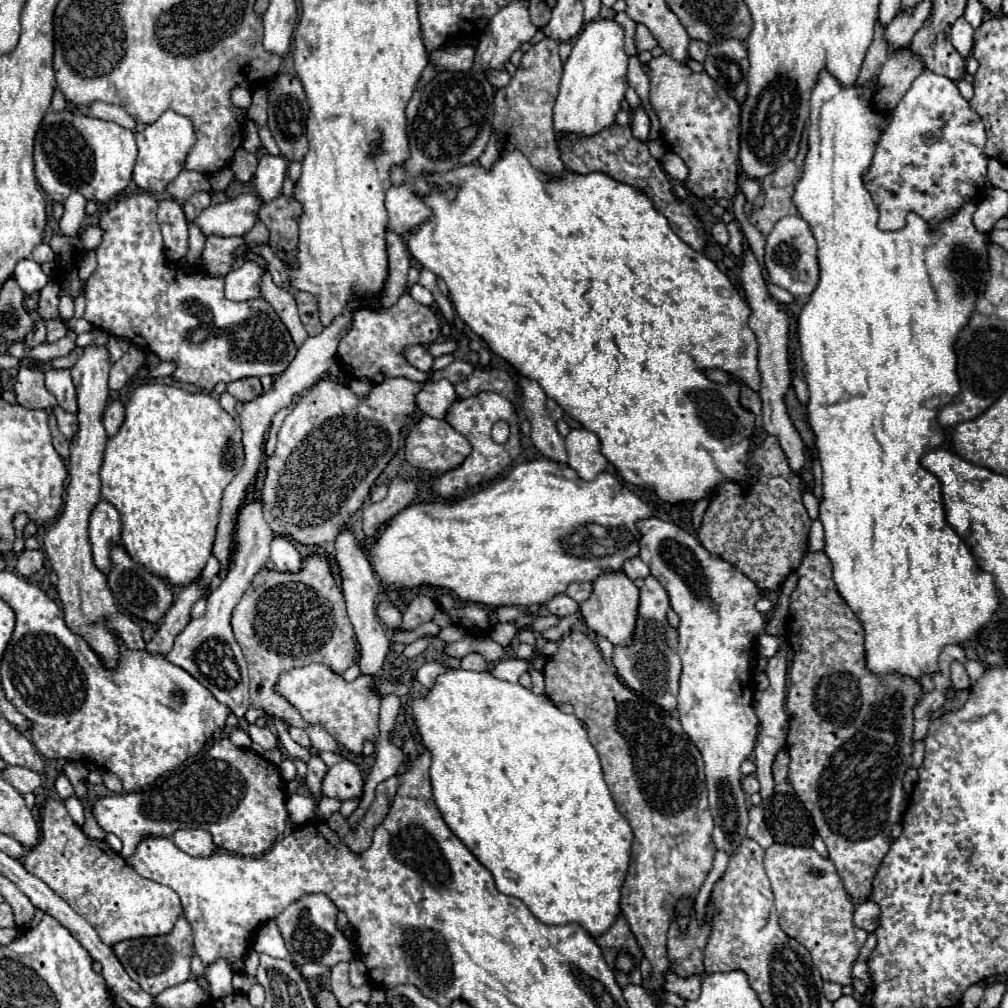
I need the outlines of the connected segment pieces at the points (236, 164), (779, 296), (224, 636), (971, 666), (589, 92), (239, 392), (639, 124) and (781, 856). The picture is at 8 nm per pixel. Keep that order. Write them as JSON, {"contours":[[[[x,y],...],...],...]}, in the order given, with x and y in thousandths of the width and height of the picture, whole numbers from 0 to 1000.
{"contours":[[[[237,146],[229,158],[229,168],[237,180],[247,180],[255,168],[255,154]]],[[[763,281],[763,291],[765,291],[765,295],[767,295],[769,299],[779,301],[779,303],[783,303],[783,301],[789,299],[789,295],[787,295],[783,289],[779,289],[779,287],[775,287],[775,285],[767,283],[767,281]]],[[[255,491],[253,495],[243,497],[235,507],[229,557],[227,563],[221,566],[219,580],[205,592],[203,610],[188,616],[188,620],[174,632],[172,644],[166,650],[168,656],[182,662],[199,680],[203,680],[217,697],[229,703],[229,707],[235,713],[243,713],[243,705],[247,697],[247,672],[245,672],[245,658],[241,654],[239,642],[229,626],[229,608],[231,602],[239,596],[241,588],[247,584],[251,570],[265,561],[271,533],[273,529],[269,527],[269,523],[261,513],[261,495]]],[[[959,655],[956,661],[962,672],[963,681],[966,681],[970,674],[975,671],[977,662],[970,655]]],[[[610,19],[586,21],[568,39],[568,51],[559,64],[559,76],[557,76],[555,94],[553,94],[551,112],[549,112],[553,136],[557,136],[557,132],[561,132],[561,130],[563,132],[580,132],[580,136],[582,136],[582,134],[588,134],[610,122],[610,114],[616,108],[616,100],[618,100],[620,88],[622,88],[622,53],[620,53],[618,45],[620,45],[620,31]]],[[[243,374],[239,378],[227,380],[225,390],[229,390],[235,398],[245,400],[245,398],[251,398],[253,394],[257,394],[261,390],[261,382],[255,374]]],[[[638,108],[628,110],[626,128],[628,128],[628,134],[630,134],[632,138],[642,140],[642,134],[644,134],[644,124],[646,124],[646,120],[644,120],[644,116],[642,116],[642,112],[640,112]]],[[[767,838],[759,844],[759,864],[765,874],[767,886],[769,886],[769,900],[773,906],[775,922],[791,932],[795,938],[799,938],[807,949],[809,959],[813,961],[814,969],[818,973],[828,973],[834,977],[844,977],[844,959],[852,947],[852,941],[856,939],[860,926],[846,918],[846,896],[840,884],[836,882],[836,874],[830,868],[828,858],[822,852],[816,852],[809,842],[805,840],[785,840],[785,838]]]]}

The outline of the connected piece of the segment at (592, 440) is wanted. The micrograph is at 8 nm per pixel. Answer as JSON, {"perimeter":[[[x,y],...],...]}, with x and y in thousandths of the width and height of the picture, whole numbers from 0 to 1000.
{"perimeter":[[[566,426],[561,434],[563,461],[568,463],[576,475],[588,477],[602,463],[602,455],[594,447],[594,436],[582,426]]]}

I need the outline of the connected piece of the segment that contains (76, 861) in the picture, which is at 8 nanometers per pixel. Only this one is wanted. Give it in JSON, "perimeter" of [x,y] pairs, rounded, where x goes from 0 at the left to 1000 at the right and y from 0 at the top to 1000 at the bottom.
{"perimeter":[[[47,795],[43,805],[43,828],[41,834],[31,840],[31,844],[23,852],[25,862],[45,874],[53,886],[57,886],[61,892],[64,892],[72,904],[76,904],[80,910],[84,910],[98,926],[100,934],[104,938],[114,938],[124,932],[134,930],[150,930],[150,928],[164,928],[172,922],[172,906],[182,906],[178,888],[154,874],[148,874],[136,866],[128,858],[124,858],[122,850],[114,846],[104,834],[92,834],[88,832],[68,811],[63,795]]]}

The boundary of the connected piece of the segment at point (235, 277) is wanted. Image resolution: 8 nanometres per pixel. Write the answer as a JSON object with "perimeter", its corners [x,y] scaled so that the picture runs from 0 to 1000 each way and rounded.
{"perimeter":[[[243,259],[223,275],[223,295],[227,299],[247,299],[257,295],[257,277],[263,267],[253,259]]]}

